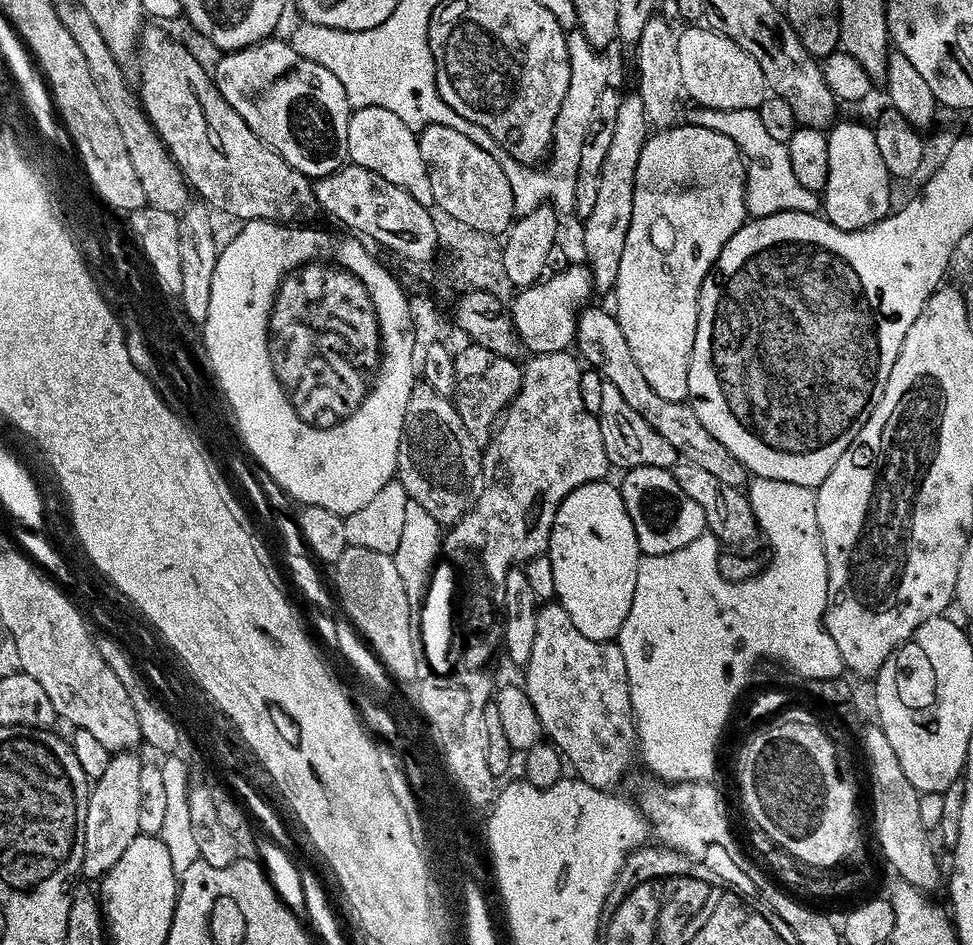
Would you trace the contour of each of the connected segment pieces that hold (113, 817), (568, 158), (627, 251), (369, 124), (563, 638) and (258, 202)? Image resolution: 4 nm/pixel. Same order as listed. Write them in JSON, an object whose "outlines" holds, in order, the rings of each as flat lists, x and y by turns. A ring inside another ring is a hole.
{"outlines":[[[132,750,117,752,109,759,106,767,99,769,97,778,91,785,88,794,88,809,86,810,86,826,84,827,84,866,83,875,103,877,104,873,110,870,110,866,114,866,114,862,118,862,118,858,122,858,122,850,126,850,126,846,130,846,130,842,134,842,134,838,141,835,138,826,138,801,141,775,142,760,136,757,137,753]],[[580,30,567,33,568,53,570,54,570,86,566,86,566,98,562,98,562,106,558,106,558,118,552,131,550,159,552,172,544,176,544,193,554,197,553,205,561,213,573,211,573,188,578,178,578,166,582,157,582,144,594,118,598,98,604,88,609,87,608,64,604,61,605,53,597,50,587,41]],[[691,122,679,124,653,131,642,146,642,154,638,154,634,214,614,285,614,315,622,326,622,334,626,334,626,342,630,342,630,354,634,354,638,370,650,382,650,390,658,398,666,398,666,402,688,400,688,367,698,322,700,288,715,268,722,246,746,223,748,216,744,201,746,165,738,146,726,134,718,134,718,130,706,130]],[[378,106,361,108,348,118,348,158,353,164,377,172,388,182,407,188,412,197,428,200,431,199,430,180,417,137,417,133,406,126,403,116,390,114,390,110,382,110]],[[548,602,537,611,534,626,534,644,530,658,523,665,522,687,540,719,543,735,560,749,579,779,592,788,615,789,615,784,632,764,638,752,636,718,632,715,630,686,626,678,626,658,622,658,619,643,591,640,575,628,558,602]],[[149,26,141,27,140,39,138,41,138,60,140,56,140,92,138,90,138,100,144,109,144,114,147,116,149,123,156,129,156,135,160,137,160,141,166,145,168,152,171,154,176,165,179,166,184,174,185,181,190,185,191,191,196,192,201,201,205,205,217,208,220,212,225,212,228,216,233,216,236,222,247,222,249,220,272,220,275,224,291,224,293,226,304,226,318,216,320,212,320,204,316,200,316,190,313,181,309,177,303,176,298,170,294,170,287,162,278,155,276,151,264,144,254,134,254,130,250,130,250,126,246,126,246,122,242,122,242,118,230,106,230,102,226,102,226,98,222,98,222,94,216,89,215,79,206,69,200,65,200,60,187,48,184,44,179,44,174,37,168,36,167,27,148,28]]]}

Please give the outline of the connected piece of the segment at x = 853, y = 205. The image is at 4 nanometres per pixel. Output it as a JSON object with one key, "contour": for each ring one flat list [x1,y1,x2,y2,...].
{"contour":[[841,119,832,124,827,133,828,138,828,177,822,193,822,212,830,223,846,231,859,232,884,219,893,211,892,184,893,177,888,175,886,162,882,162,882,154,878,150,875,131,864,124,855,124,852,120]]}

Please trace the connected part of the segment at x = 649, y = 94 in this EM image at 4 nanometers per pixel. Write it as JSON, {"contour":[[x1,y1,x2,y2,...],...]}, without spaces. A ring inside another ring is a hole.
{"contour":[[660,14,649,18,649,22,643,27,641,38,634,45,636,56,636,88,635,95,642,98,644,114,648,118,649,125,668,126,677,119,676,107,682,101,682,72,678,67,678,42,676,36,666,26,666,22]]}

